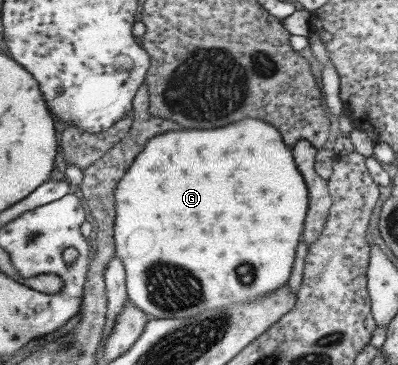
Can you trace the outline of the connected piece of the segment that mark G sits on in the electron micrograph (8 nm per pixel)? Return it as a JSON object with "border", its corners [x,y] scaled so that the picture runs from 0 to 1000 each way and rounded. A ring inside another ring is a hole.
{"border":[[[646,323],[611,329],[601,340],[580,340],[580,345],[540,351],[540,356],[425,359],[387,373],[379,389],[369,392],[347,422],[314,482],[296,499],[289,542],[294,553],[286,625],[291,704],[299,704],[314,726],[324,819],[359,855],[394,874],[492,868],[520,849],[575,838],[575,833],[601,833],[601,827],[631,827],[641,816],[711,789],[731,762],[731,740],[736,740],[741,701],[746,701],[746,674],[756,663],[756,647],[766,630],[766,597],[771,597],[771,581],[779,573],[779,521],[769,488],[751,466],[734,403],[711,378],[698,348],[681,345],[681,340],[646,329]]]}

